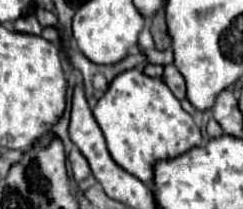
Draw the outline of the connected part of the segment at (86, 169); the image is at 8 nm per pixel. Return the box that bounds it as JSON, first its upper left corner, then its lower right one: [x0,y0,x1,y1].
[68,148,90,182]

